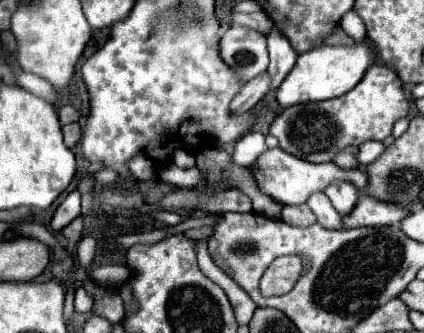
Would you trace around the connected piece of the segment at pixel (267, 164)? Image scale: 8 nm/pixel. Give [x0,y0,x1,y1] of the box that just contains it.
[249,148,367,204]

